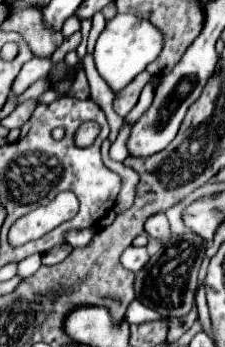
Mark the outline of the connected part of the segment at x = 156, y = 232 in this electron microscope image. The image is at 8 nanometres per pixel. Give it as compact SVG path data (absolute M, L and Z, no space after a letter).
M157 213L157 215L149 217L147 223L145 223L145 231L155 239L169 237L169 221L167 221L167 217L163 213Z

